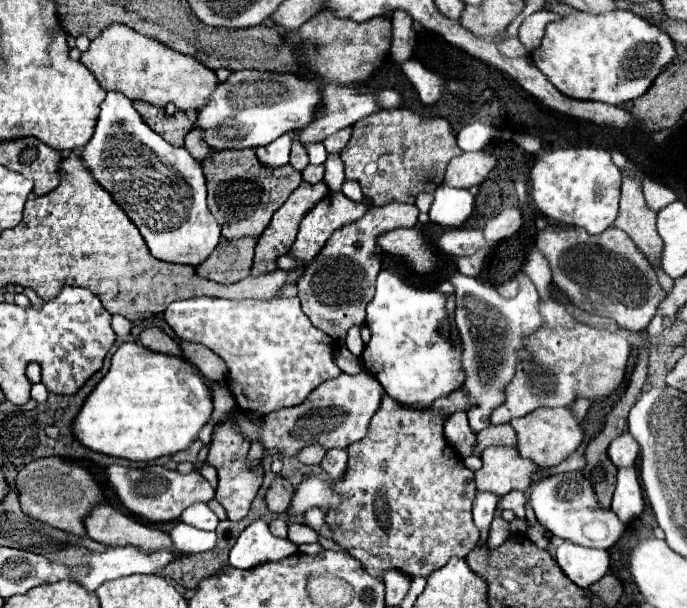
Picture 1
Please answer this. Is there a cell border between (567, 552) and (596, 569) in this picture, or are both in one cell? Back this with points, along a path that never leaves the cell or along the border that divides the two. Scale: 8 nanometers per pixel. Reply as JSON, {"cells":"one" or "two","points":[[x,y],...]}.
{"cells":"one","points":[[582,564]]}

